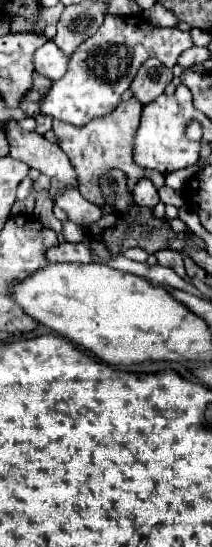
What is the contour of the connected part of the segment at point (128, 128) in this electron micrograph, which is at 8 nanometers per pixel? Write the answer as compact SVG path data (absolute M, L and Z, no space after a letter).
M129 99L117 105L117 111L113 111L113 115L109 115L109 119L97 119L85 127L69 127L69 123L61 123L61 121L53 121L53 133L59 139L59 147L67 153L67 157L71 159L77 175L79 175L79 193L95 203L95 205L105 205L107 197L95 197L95 183L105 177L107 171L111 169L121 169L127 177L127 187L133 189L135 183L139 179L149 179L153 181L153 185L159 189L165 185L165 177L159 171L153 169L145 169L139 167L133 161L133 137L139 129L139 119L141 119L141 105L137 103L137 99Z

